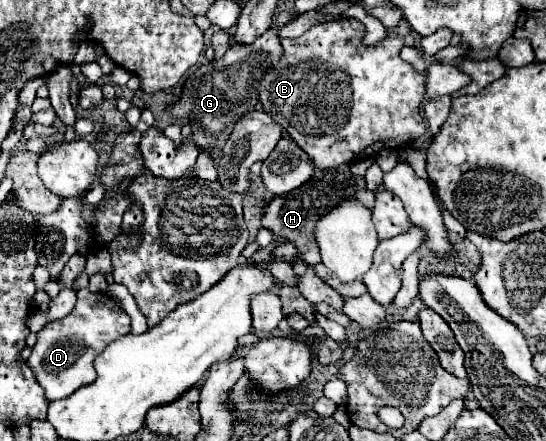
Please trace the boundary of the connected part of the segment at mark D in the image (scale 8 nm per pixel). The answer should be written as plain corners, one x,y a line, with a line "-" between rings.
80,289
76,295
78,295
78,301
72,313
60,321
48,323
36,335
38,341
32,347
30,357
26,359
38,383
44,387
48,401
64,399
72,395
76,389
90,385
96,379
92,361
104,351
108,343
130,333
130,317
108,293
92,293
88,289

